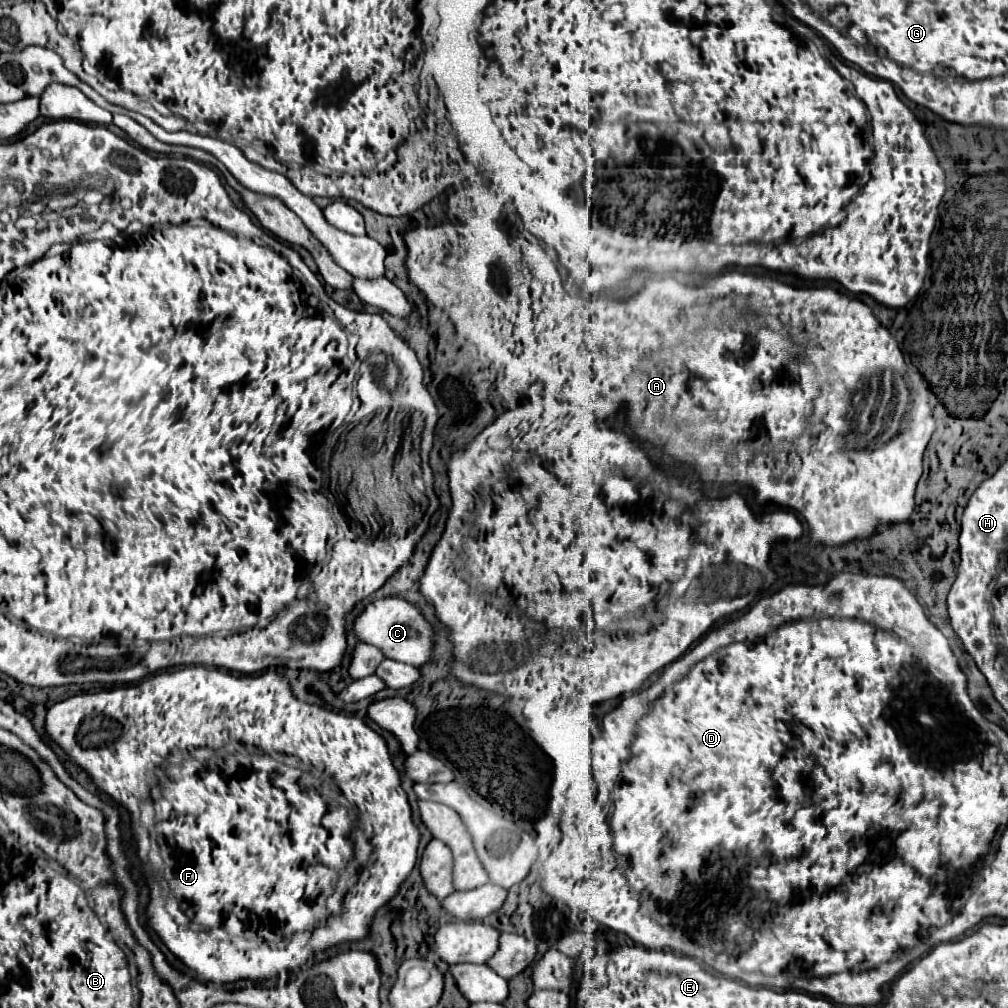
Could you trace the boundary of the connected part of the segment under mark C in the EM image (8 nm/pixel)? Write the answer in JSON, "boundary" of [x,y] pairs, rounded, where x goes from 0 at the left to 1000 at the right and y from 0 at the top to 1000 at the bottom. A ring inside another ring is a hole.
{"boundary":[[[382,592],[382,594],[366,598],[362,602],[362,606],[358,608],[358,612],[354,614],[352,626],[360,638],[368,638],[368,640],[380,644],[380,648],[386,654],[406,658],[410,662],[420,662],[422,658],[430,656],[432,624],[420,612],[416,602],[408,600],[406,596],[402,596],[398,592]]]}

